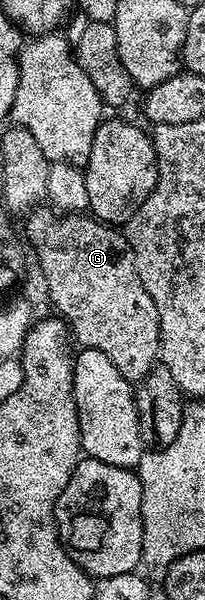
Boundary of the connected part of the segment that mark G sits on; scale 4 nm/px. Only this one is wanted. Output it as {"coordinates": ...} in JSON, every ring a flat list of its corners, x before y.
{"coordinates":[[40,205,26,216,27,239,39,262,45,294,65,320,80,348,101,349,125,378,143,379,156,366,159,318,153,297,141,285,126,234,87,213,60,213]]}

